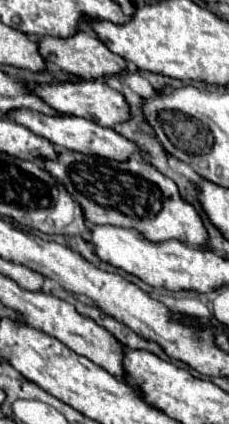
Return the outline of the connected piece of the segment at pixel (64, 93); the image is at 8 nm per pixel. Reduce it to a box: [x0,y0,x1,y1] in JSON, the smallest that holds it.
[33,81,131,127]

